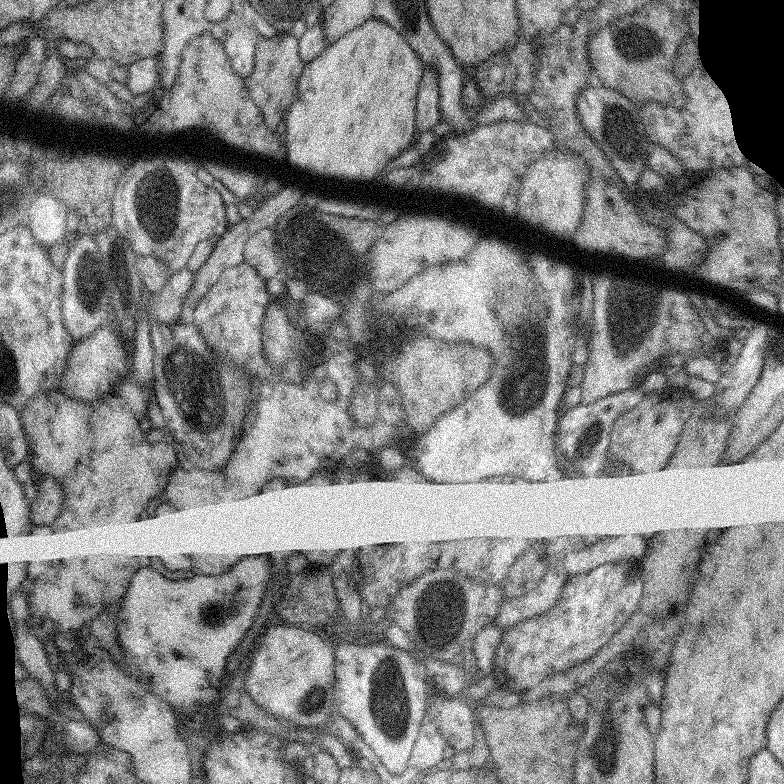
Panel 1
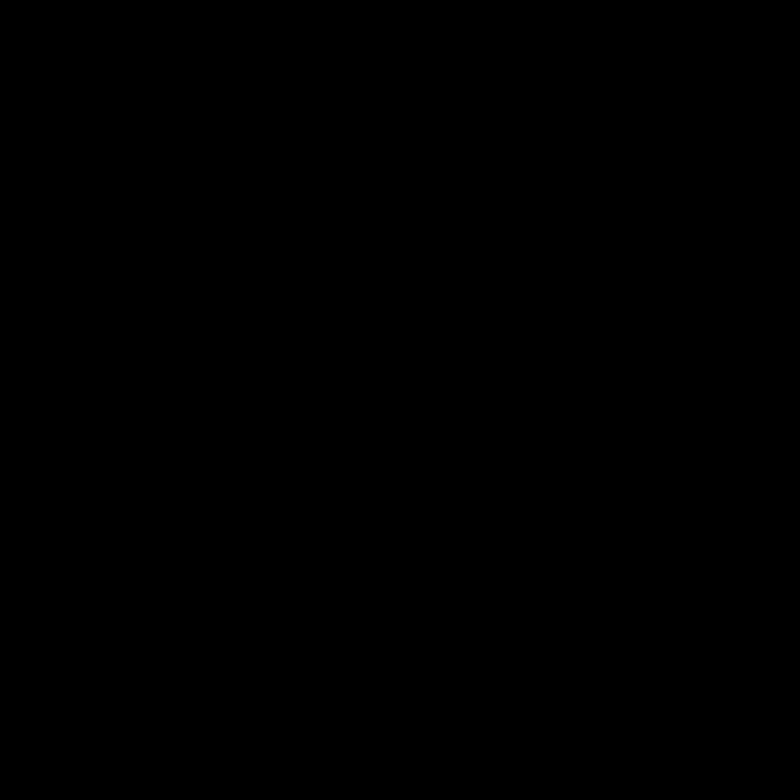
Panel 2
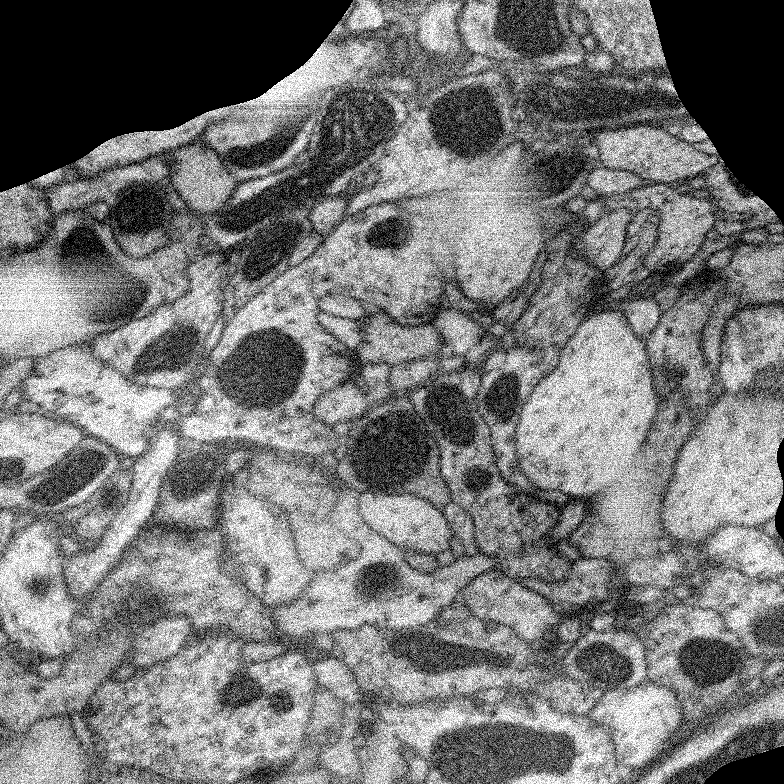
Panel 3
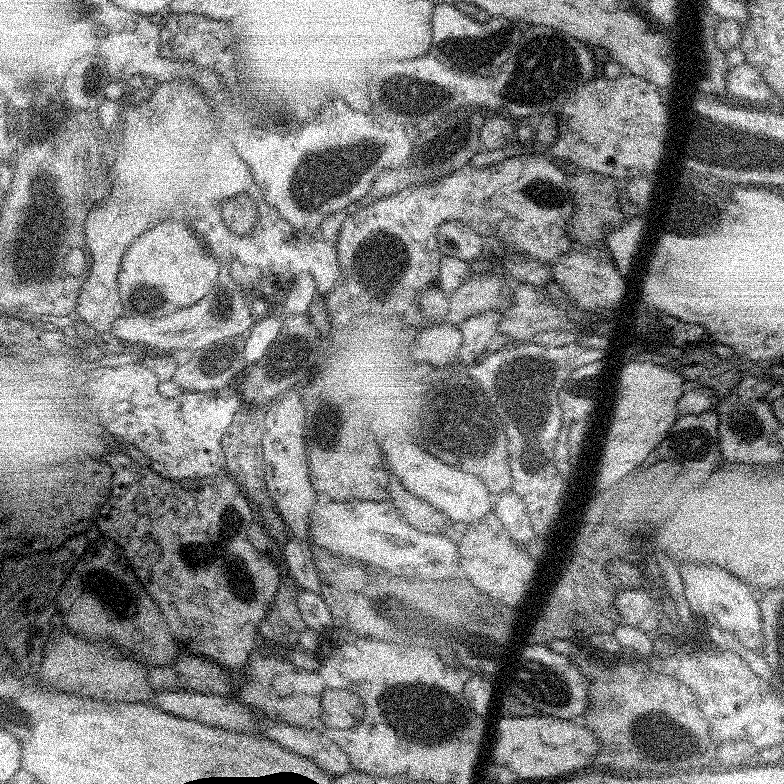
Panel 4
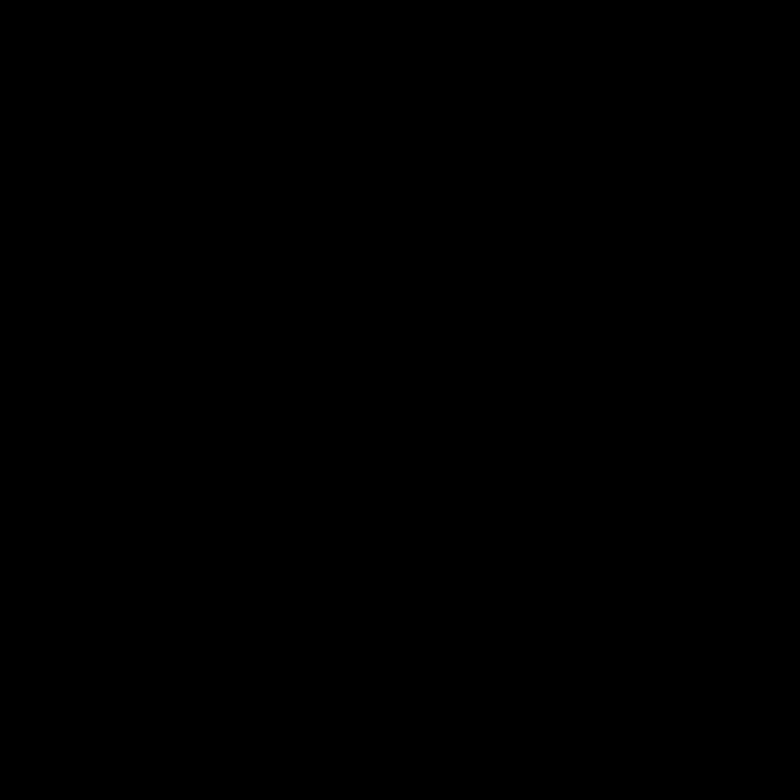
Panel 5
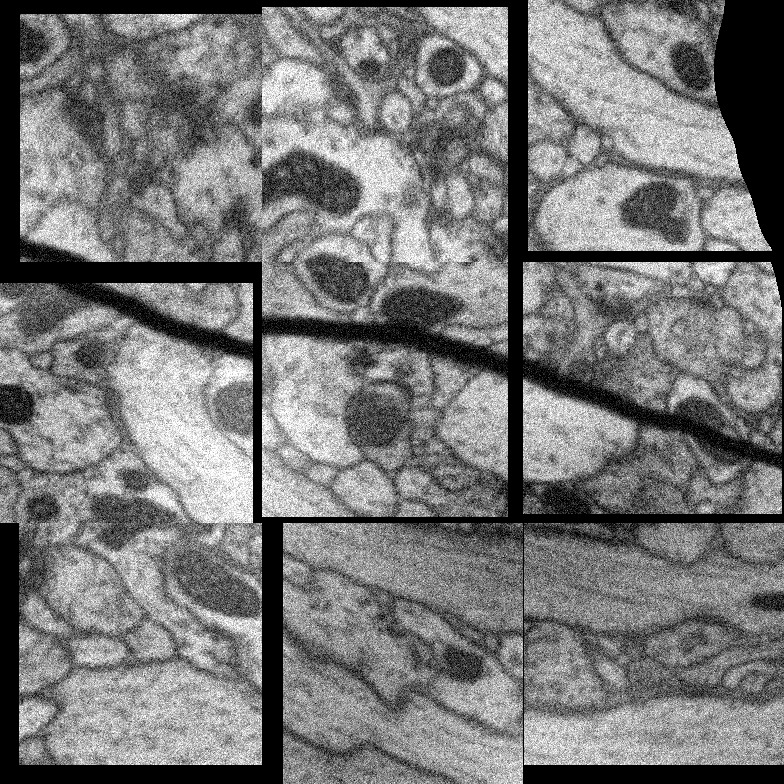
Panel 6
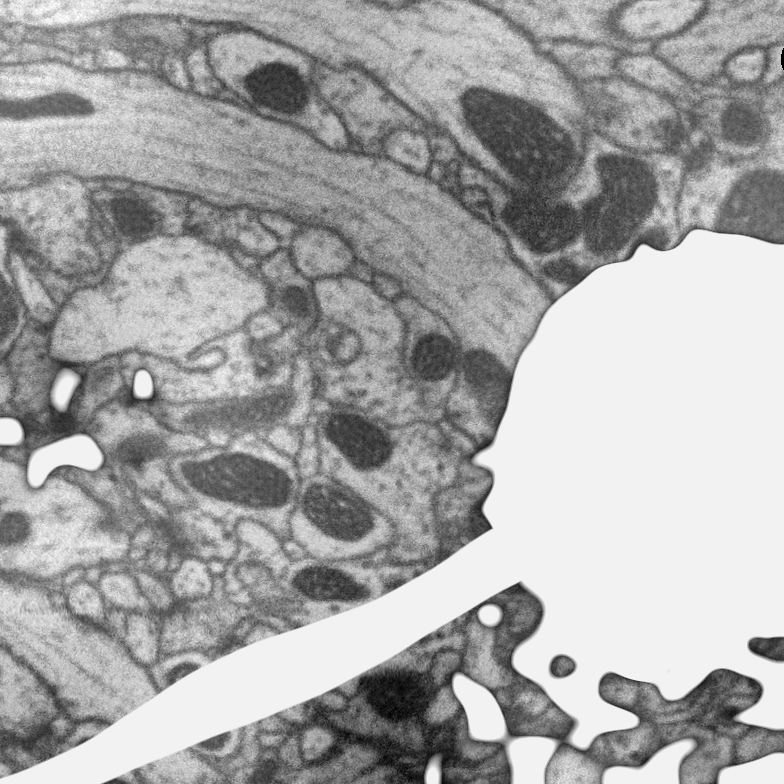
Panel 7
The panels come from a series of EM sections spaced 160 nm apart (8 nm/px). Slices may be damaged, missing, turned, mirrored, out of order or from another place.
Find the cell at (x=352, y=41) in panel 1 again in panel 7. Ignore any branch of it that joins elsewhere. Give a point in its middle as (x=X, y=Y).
(x=166, y=294)

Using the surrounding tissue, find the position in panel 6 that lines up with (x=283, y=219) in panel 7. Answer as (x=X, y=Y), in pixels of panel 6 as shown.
(x=394, y=510)

